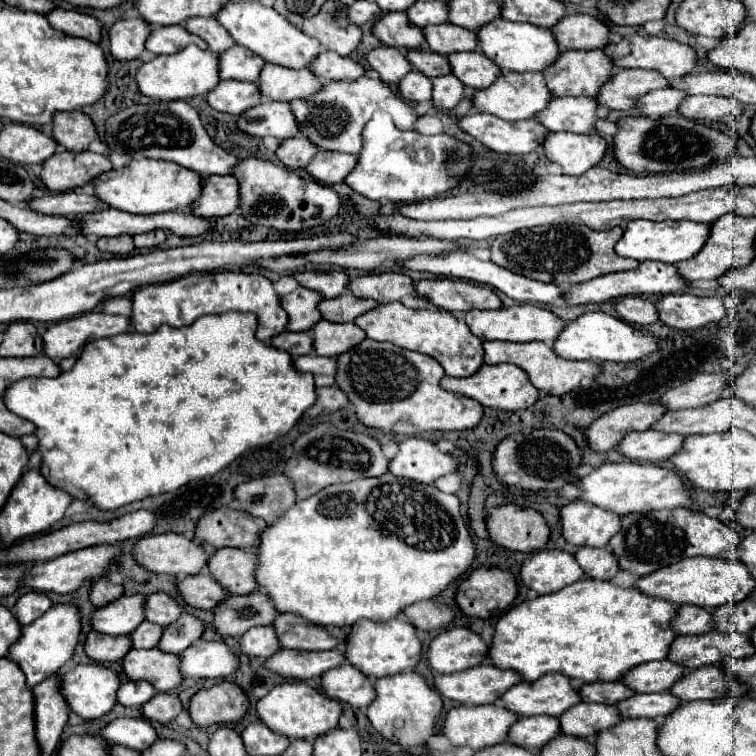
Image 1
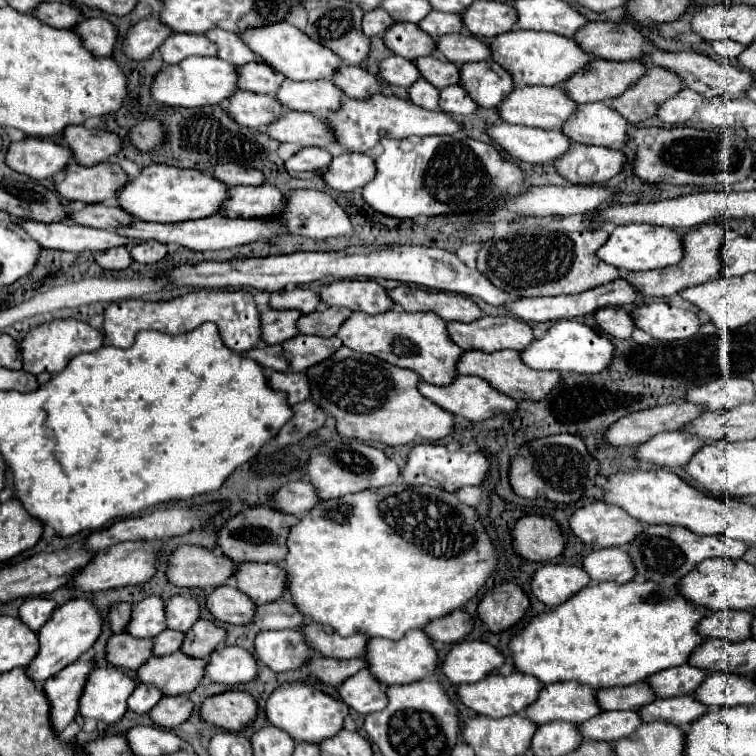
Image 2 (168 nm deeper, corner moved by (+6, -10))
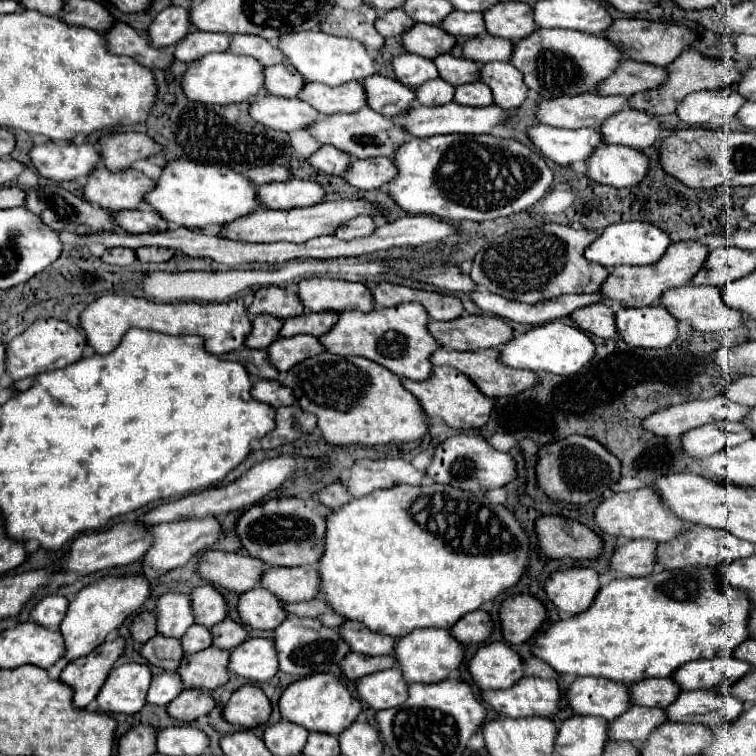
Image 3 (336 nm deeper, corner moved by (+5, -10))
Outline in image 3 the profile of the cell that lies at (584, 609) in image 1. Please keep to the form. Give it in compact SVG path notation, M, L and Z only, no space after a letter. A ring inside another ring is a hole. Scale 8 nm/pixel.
M687 567L659 571L645 577L613 579L601 587L593 605L571 619L561 619L545 629L533 643L535 657L549 663L557 673L607 677L621 683L637 683L649 677L671 677L683 663L715 657L719 651L733 651L749 637L749 615L753 601L741 589L721 583L721 573L711 567Z

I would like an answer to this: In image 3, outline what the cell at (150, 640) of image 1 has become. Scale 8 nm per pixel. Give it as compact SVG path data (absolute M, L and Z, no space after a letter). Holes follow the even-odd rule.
M193 625L193 627L189 627L189 631L185 633L185 637L181 641L183 641L183 651L189 655L189 653L197 653L197 651L211 647L213 635L207 627Z

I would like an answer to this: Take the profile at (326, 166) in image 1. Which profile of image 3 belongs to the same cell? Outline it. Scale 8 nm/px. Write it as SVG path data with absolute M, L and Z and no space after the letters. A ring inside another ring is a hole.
M351 157L351 165L345 171L345 179L361 189L381 189L397 175L397 167L391 159L377 157L377 159L355 159Z

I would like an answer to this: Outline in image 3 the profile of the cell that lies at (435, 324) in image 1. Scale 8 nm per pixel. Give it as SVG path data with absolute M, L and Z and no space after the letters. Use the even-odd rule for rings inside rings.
M401 303L389 309L375 309L371 313L345 311L339 315L339 321L319 337L325 351L345 355L345 357L365 357L385 369L393 371L399 377L409 377L413 381L425 381L431 375L429 355L439 347L427 331L429 315L419 303Z

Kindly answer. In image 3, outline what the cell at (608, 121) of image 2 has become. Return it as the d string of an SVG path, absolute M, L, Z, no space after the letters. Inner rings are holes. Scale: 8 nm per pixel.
M619 111L601 125L607 143L627 145L633 149L647 149L663 141L665 133L655 115L643 111Z

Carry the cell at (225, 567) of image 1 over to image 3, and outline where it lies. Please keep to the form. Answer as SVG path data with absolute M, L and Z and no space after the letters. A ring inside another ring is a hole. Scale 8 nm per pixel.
M317 565L269 567L263 573L261 587L269 589L283 603L309 601L321 593L317 591Z

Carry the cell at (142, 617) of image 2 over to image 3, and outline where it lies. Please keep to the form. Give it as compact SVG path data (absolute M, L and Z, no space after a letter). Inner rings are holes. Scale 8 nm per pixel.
M167 593L157 601L159 611L159 633L167 637L183 637L185 631L195 623L191 597L187 593Z

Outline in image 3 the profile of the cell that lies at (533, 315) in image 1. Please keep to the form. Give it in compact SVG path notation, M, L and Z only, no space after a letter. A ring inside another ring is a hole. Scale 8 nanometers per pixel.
M463 315L453 321L431 321L427 325L433 339L447 349L475 351L487 347L503 347L513 337L511 327L499 317Z

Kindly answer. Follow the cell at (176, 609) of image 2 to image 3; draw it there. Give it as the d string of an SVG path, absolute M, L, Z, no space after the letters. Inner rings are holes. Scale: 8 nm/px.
M201 585L191 593L193 599L193 611L199 625L213 627L215 623L223 621L227 617L227 599L213 587L213 585Z

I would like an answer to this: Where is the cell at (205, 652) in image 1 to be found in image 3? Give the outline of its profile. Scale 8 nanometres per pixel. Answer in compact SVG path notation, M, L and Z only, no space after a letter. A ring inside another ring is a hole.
M247 639L231 651L229 671L251 681L269 681L279 671L273 639Z

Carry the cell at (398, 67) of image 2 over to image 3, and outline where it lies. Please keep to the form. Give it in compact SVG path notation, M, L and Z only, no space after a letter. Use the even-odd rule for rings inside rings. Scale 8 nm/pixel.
M403 53L403 55L395 57L393 69L395 69L397 79L411 89L417 89L425 81L439 77L439 71L437 71L433 59L427 59L427 57L415 55L415 53Z

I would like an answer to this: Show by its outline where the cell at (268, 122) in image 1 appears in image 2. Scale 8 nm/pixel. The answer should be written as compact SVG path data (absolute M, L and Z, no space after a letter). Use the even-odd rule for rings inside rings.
M286 109L284 115L276 121L272 121L264 135L270 139L276 139L278 143L294 143L298 147L328 147L332 145L332 135L328 133L328 125L322 117L312 113L298 113Z

